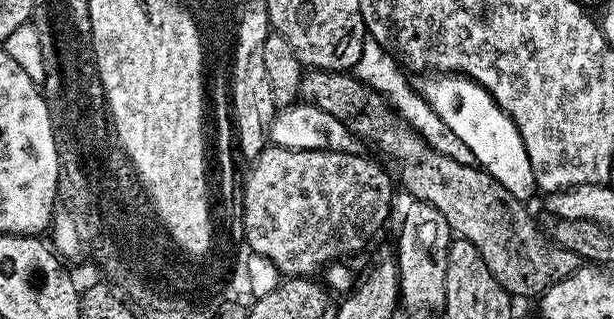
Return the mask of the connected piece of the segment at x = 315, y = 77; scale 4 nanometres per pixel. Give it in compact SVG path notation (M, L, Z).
M306 69L301 76L299 98L302 103L323 108L323 112L335 116L335 120L347 124L354 138L362 143L370 142L371 145L378 146L387 157L393 158L397 164L395 178L400 189L402 186L410 194L408 196L410 199L439 208L439 212L443 212L447 224L453 229L454 235L475 244L479 256L483 256L483 264L491 268L491 276L495 276L495 280L499 280L499 284L514 299L533 297L536 299L583 265L583 259L579 255L558 246L544 229L537 230L537 222L529 215L527 208L529 206L524 201L516 199L507 192L498 180L493 179L479 165L459 164L459 160L451 160L451 156L443 156L443 152L435 152L435 148L431 148L431 144L427 144L423 136L412 130L379 92L372 90L365 82L359 81L352 73Z

